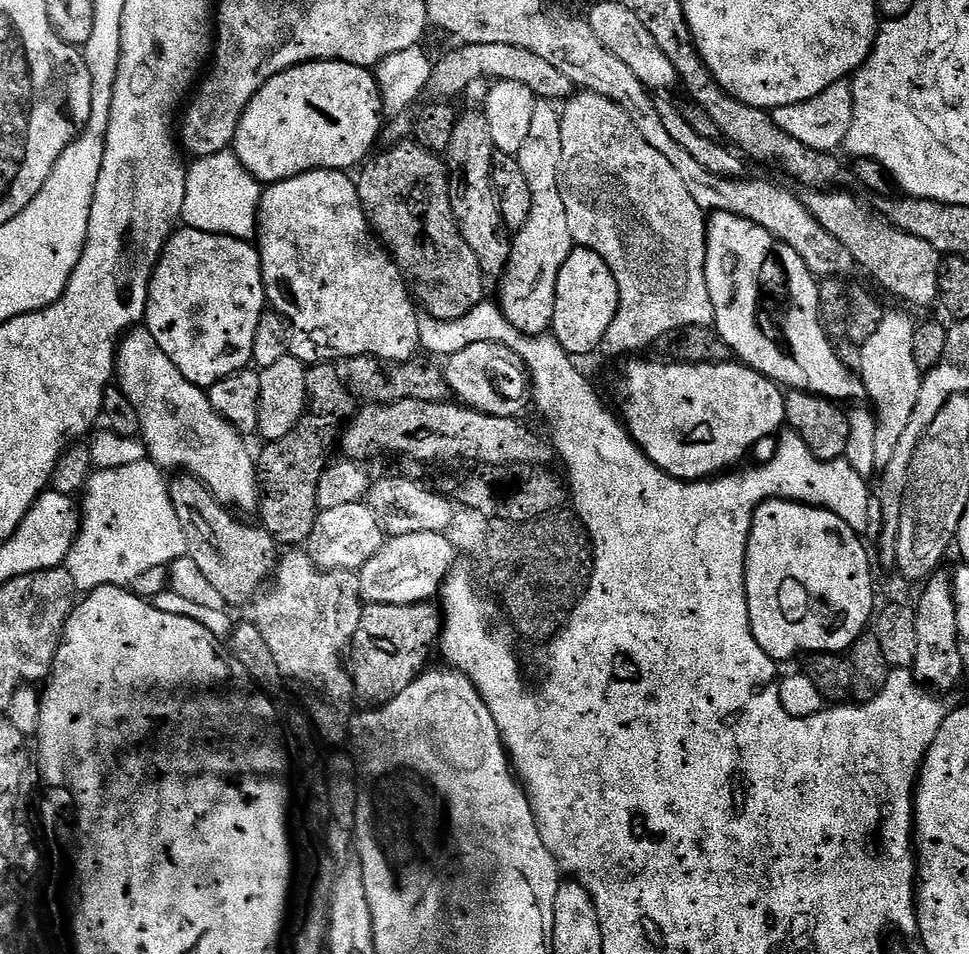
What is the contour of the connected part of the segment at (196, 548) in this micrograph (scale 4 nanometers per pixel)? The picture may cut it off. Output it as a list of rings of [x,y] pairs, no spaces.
[[[187,474],[177,476],[180,477],[169,483],[168,493],[172,495],[174,510],[178,510],[178,518],[186,530],[188,555],[194,558],[194,562],[198,562],[202,574],[206,574],[207,580],[222,593],[225,602],[229,605],[244,604],[249,599],[249,603],[261,591],[266,577],[277,563],[277,540],[262,526],[256,525],[255,528],[239,520],[244,518],[235,511],[232,513],[225,501],[209,492],[200,480]]]

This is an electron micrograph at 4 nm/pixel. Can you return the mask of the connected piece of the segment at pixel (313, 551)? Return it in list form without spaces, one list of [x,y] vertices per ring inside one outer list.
[[[360,501],[319,511],[314,530],[306,542],[306,551],[312,561],[324,571],[346,568],[356,572],[366,562],[370,562],[374,554],[378,554],[385,539],[384,527],[378,522],[374,510],[370,510],[367,503]]]

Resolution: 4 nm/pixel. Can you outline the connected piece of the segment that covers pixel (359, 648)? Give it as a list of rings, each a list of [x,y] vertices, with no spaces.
[[[436,602],[416,604],[370,604],[362,607],[362,618],[358,618],[358,630],[350,649],[350,671],[355,695],[368,702],[391,700],[429,667],[428,659],[437,651],[440,634],[444,626],[442,608]]]

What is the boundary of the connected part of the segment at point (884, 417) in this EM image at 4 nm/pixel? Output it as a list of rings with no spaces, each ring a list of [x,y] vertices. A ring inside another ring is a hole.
[[[889,311],[882,318],[874,335],[859,345],[860,368],[858,375],[864,383],[864,391],[876,417],[874,434],[874,458],[877,469],[882,470],[902,439],[910,414],[914,414],[914,402],[918,402],[918,390],[922,379],[922,370],[914,362],[914,330],[916,324],[904,312]]]

